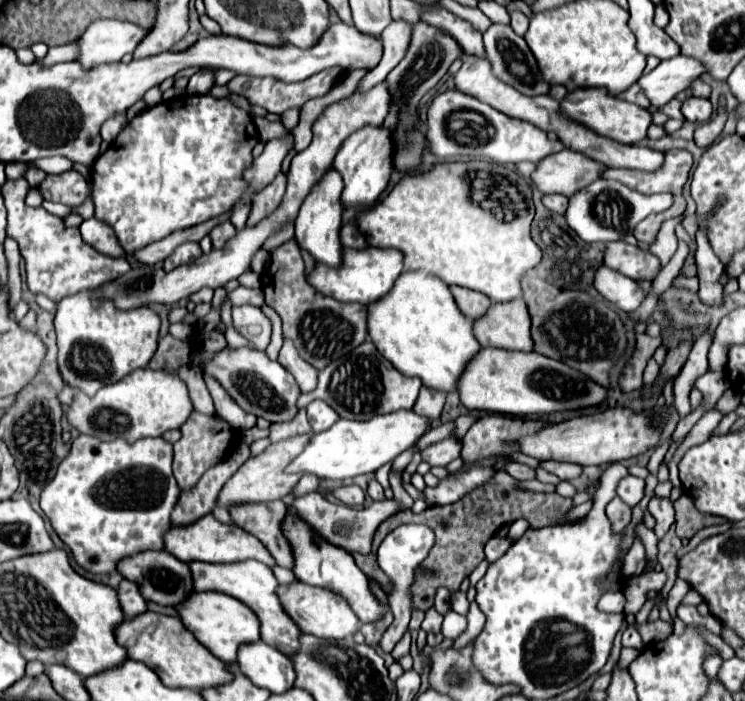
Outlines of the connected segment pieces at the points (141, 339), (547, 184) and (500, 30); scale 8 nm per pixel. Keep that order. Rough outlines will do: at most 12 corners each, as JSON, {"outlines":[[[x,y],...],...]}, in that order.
{"outlines":[[[100,290],[58,302],[58,366],[92,396],[146,368],[160,318]],[[574,150],[536,164],[530,180],[542,194],[572,196],[604,164]],[[510,24],[484,32],[494,74],[518,92],[546,94],[528,44]]]}

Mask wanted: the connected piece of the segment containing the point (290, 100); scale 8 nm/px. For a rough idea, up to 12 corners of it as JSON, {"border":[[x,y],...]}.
{"border":[[340,66],[322,78],[286,84],[234,76],[226,86],[250,104],[282,114],[328,94]]}

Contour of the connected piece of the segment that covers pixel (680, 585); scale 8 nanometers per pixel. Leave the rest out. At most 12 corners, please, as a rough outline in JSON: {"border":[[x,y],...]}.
{"border":[[676,579],[666,598],[672,619],[677,617],[677,607],[691,586]]}

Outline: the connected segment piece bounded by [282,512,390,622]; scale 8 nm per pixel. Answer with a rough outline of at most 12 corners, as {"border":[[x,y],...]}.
{"border":[[294,512],[282,522],[300,582],[348,598],[362,622],[390,606],[350,552],[318,538]]}

